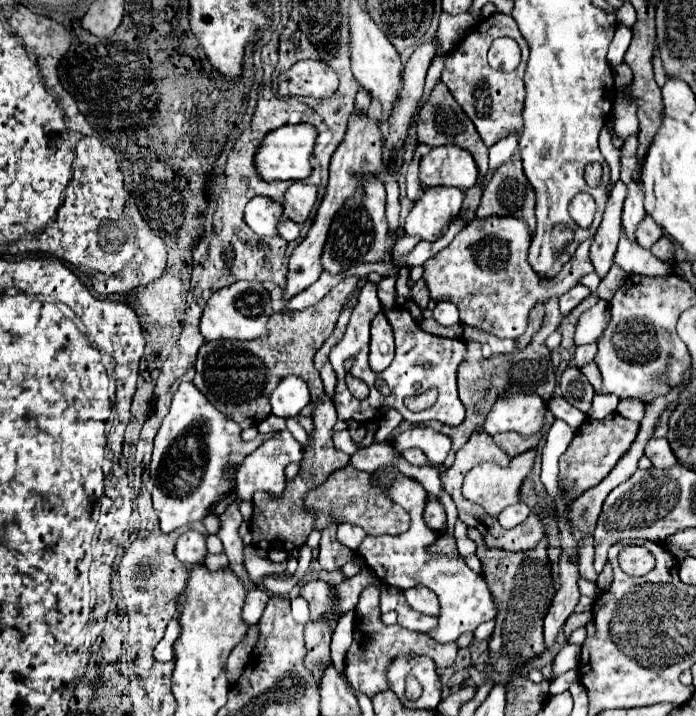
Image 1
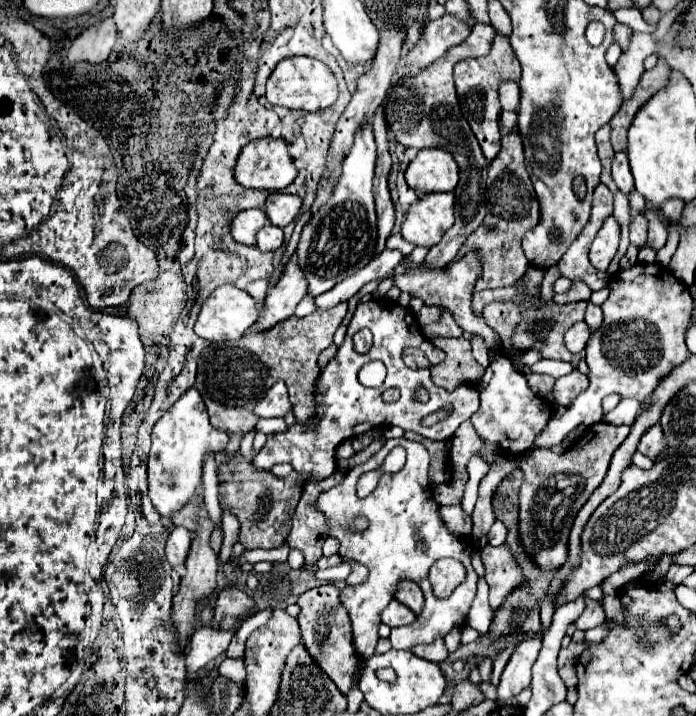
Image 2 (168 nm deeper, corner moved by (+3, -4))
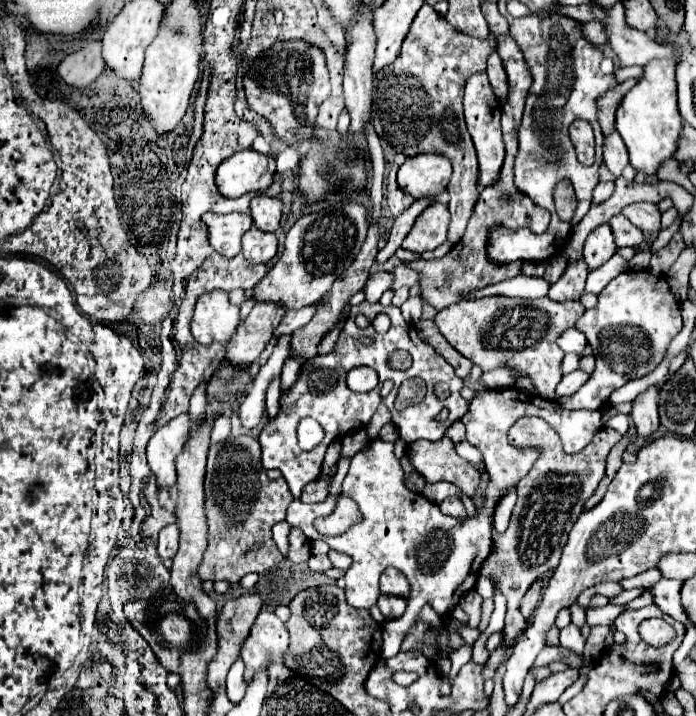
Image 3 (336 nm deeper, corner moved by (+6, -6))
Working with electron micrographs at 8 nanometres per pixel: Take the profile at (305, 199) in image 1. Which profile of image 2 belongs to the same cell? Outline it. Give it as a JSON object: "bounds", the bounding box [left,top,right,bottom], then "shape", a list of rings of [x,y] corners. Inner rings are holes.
{"bounds":[266,192,302,226],"shape":[[[274,192],[266,200],[266,216],[274,226],[288,226],[302,208],[302,198],[298,194],[284,194],[284,192]]]}

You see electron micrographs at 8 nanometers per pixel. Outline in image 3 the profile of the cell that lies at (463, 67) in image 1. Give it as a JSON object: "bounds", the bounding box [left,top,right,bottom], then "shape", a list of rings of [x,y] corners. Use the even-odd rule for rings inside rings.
{"bounds":[465,74,505,188],"shape":[[[473,74],[467,80],[465,86],[465,120],[467,120],[467,128],[471,132],[475,150],[477,150],[477,158],[479,158],[479,186],[487,188],[493,186],[499,178],[503,160],[505,160],[505,144],[503,144],[503,132],[501,132],[501,104],[499,98],[493,94],[487,74]]]}

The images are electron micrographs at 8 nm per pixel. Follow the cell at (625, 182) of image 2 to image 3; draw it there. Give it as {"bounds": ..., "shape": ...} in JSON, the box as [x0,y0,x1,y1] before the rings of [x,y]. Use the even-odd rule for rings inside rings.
{"bounds":[603,132,629,176],"shape":[[[611,132],[609,136],[605,136],[603,158],[605,158],[605,166],[609,168],[609,172],[615,176],[621,176],[623,168],[629,162],[629,154],[627,154],[623,138],[617,132]]]}

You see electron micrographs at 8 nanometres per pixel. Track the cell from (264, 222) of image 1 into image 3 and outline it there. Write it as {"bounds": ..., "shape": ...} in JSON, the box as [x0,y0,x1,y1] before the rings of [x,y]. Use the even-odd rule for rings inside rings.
{"bounds":[203,212,253,258],"shape":[[[207,212],[203,222],[209,230],[209,244],[227,258],[235,258],[241,252],[241,238],[253,226],[249,214],[213,214]]]}

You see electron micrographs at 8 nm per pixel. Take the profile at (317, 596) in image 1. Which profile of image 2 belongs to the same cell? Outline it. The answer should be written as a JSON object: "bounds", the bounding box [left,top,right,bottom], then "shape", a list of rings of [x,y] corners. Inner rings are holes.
{"bounds":[296,584,358,694],"shape":[[[324,584],[300,594],[296,604],[302,608],[298,622],[300,622],[304,646],[308,648],[308,652],[312,652],[320,668],[334,680],[340,692],[346,694],[350,688],[352,674],[358,668],[358,658],[352,648],[352,626],[344,606],[340,604],[340,592],[336,590],[334,584]]]}

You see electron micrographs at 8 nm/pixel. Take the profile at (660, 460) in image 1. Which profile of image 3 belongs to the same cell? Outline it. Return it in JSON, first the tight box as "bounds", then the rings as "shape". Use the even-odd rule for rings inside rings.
{"bounds":[631,384,661,436],"shape":[[[653,384],[633,400],[631,418],[641,436],[651,436],[659,428],[659,414],[657,414],[659,388],[661,388],[659,384]]]}

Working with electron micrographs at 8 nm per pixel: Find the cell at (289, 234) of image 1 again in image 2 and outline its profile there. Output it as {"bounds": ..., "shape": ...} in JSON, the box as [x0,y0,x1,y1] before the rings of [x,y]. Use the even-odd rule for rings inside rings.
{"bounds":[256,224,284,250],"shape":[[[266,224],[260,228],[258,236],[256,236],[256,246],[260,250],[278,250],[284,242],[284,232],[278,228],[278,226],[272,226],[272,224]]]}

